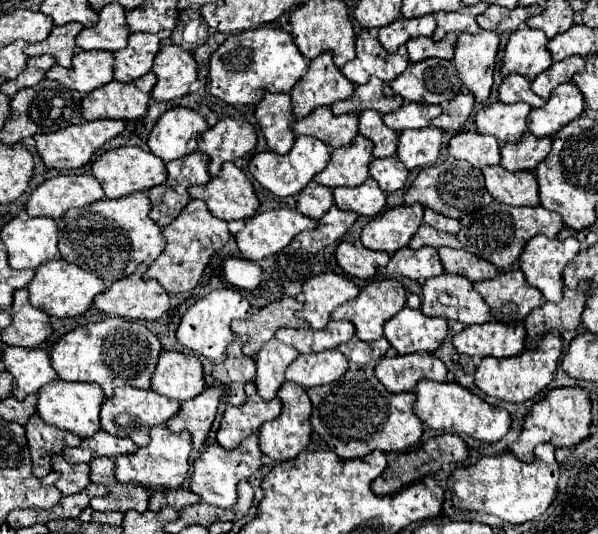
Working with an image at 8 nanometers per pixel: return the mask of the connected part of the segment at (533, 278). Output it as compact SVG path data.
M543 235L533 237L519 257L519 265L527 283L537 287L547 301L559 303L563 299L565 287L563 269L569 261L573 261L579 249L581 245L575 237L567 237L565 241L547 239Z

